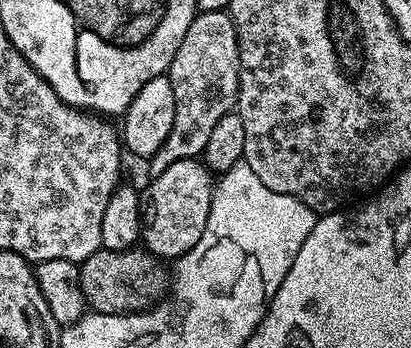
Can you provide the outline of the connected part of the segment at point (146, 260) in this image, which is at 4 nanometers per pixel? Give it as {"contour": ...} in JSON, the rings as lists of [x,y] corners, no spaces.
{"contour":[[[144,248],[131,250],[97,250],[80,263],[81,287],[85,305],[99,314],[137,314],[166,297],[171,274],[162,259]]]}

